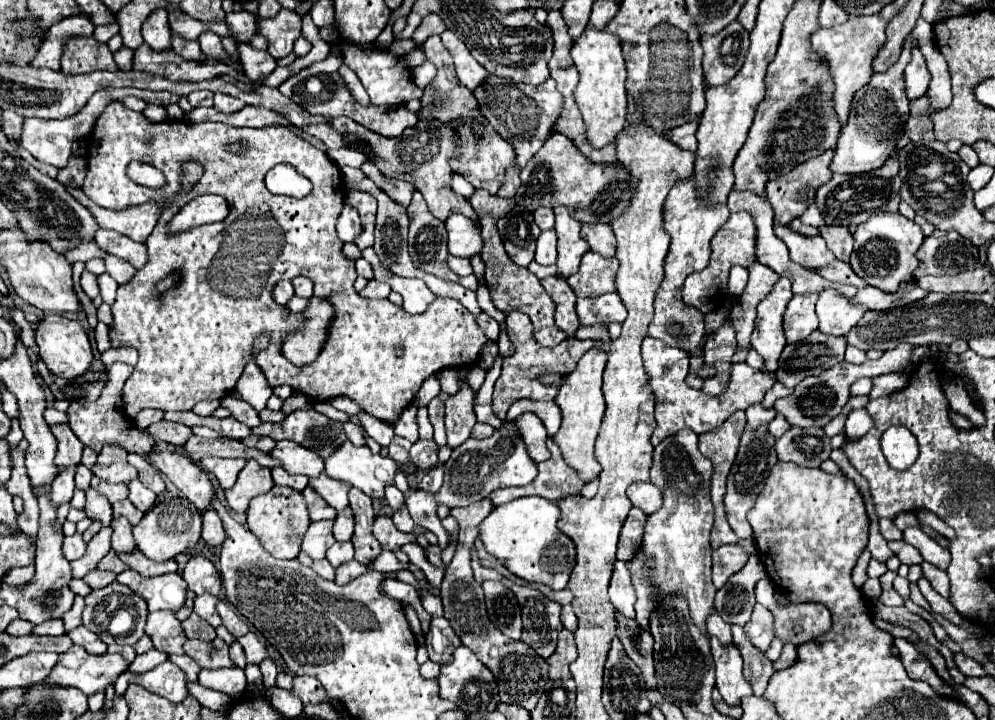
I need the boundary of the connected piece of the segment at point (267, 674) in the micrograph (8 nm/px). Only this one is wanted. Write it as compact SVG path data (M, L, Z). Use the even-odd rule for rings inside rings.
M267 657L263 663L259 663L259 669L263 673L263 683L265 687L273 687L275 685L275 675L277 675L277 667L273 663L271 657Z

